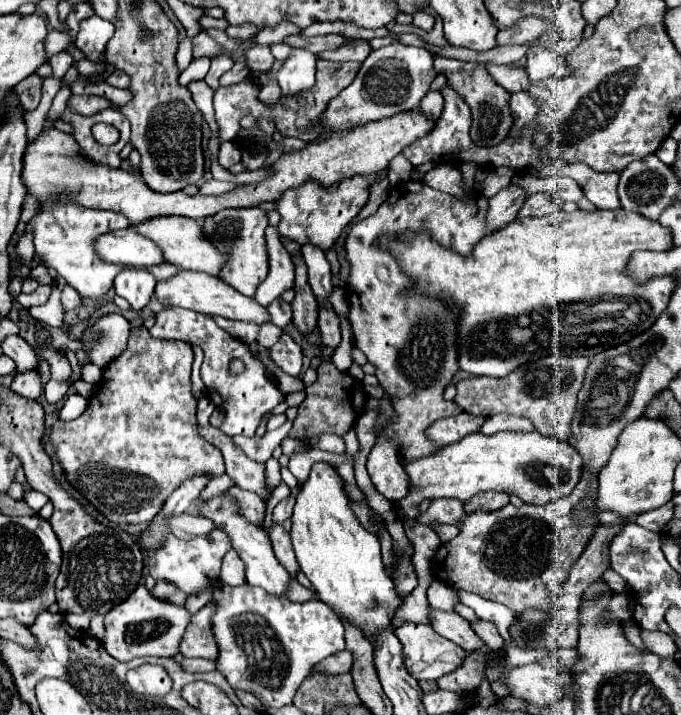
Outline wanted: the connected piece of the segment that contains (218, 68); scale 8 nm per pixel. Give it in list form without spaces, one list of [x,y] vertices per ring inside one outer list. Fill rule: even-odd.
[[[222,47],[222,53],[220,53],[220,55],[216,55],[216,57],[212,59],[212,67],[210,67],[208,75],[204,77],[204,81],[206,81],[212,89],[218,89],[218,79],[220,79],[226,71],[230,71],[230,69],[232,69],[232,65],[234,65],[232,57],[230,57],[230,55],[228,55],[228,51]]]

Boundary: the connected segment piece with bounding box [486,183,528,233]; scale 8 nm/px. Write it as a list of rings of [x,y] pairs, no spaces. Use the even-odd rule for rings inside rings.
[[[510,183],[508,187],[500,189],[494,197],[488,199],[488,231],[496,231],[498,227],[504,227],[504,223],[510,223],[518,217],[520,207],[524,205],[528,193],[522,191],[522,187]]]

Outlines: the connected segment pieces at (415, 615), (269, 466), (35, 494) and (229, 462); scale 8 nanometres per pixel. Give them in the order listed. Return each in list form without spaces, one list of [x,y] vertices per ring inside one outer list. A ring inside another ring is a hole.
[[[418,583],[418,587],[404,599],[402,607],[396,611],[396,615],[392,619],[392,627],[400,627],[404,623],[430,623],[426,589],[428,589],[428,585]]]
[[[272,457],[270,461],[266,461],[266,487],[276,487],[282,479],[280,479],[280,465],[278,465],[278,461]]]
[[[28,483],[24,485],[24,501],[34,509],[34,511],[40,511],[44,505],[46,505],[46,497],[40,493],[40,491],[36,491],[36,489],[32,489]]]
[[[198,427],[198,433],[222,451],[224,463],[226,463],[226,475],[234,481],[236,487],[254,491],[262,499],[268,499],[268,493],[264,489],[264,463],[256,463],[256,461],[248,459],[232,443],[230,437],[226,437],[222,431],[218,431],[214,427]]]

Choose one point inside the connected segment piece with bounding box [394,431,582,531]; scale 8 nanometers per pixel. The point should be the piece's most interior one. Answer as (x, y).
(537, 469)

